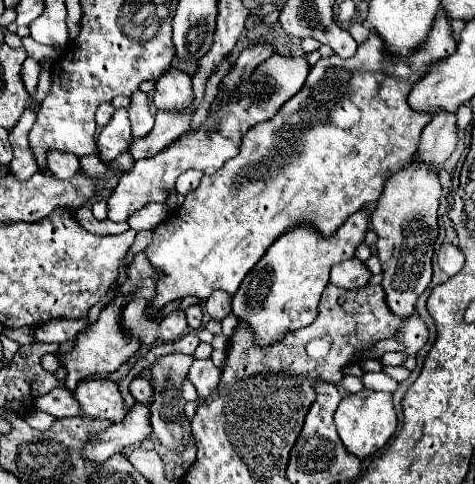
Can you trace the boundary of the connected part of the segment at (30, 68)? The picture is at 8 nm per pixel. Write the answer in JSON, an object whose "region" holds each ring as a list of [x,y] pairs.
{"region":[[[27,57],[25,63],[23,63],[23,71],[21,71],[21,75],[23,75],[23,83],[25,83],[25,87],[29,89],[29,95],[35,91],[39,73],[41,73],[41,65],[39,65],[33,57]]]}

